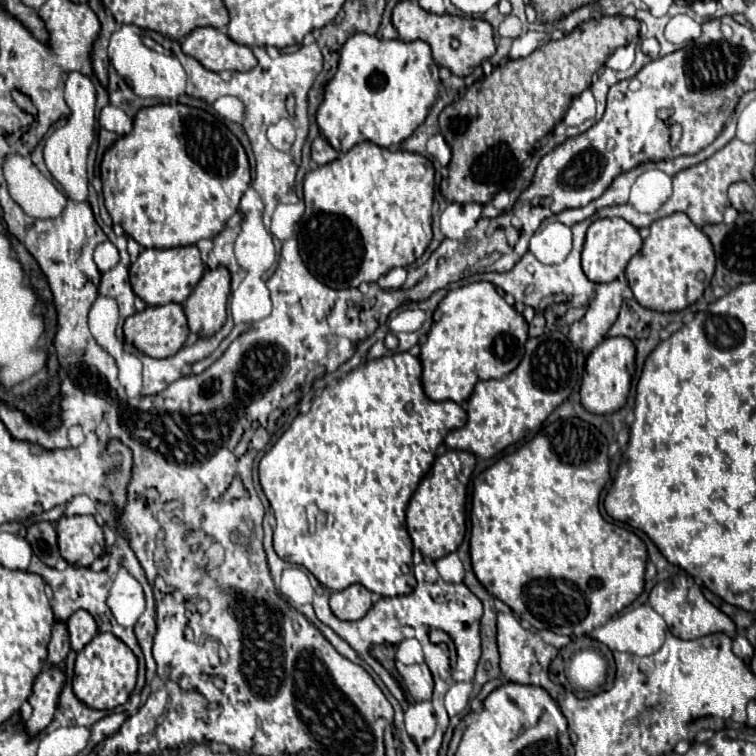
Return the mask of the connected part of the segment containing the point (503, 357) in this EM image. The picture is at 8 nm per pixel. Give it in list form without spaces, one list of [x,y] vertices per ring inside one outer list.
[[[470,283],[448,291],[432,315],[434,323],[422,343],[422,385],[432,401],[462,403],[482,379],[500,379],[514,371],[524,357],[528,323],[490,283]]]

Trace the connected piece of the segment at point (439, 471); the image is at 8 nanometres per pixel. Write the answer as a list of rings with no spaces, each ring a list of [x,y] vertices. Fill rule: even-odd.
[[[448,449],[444,455],[436,457],[430,475],[426,475],[418,489],[414,491],[408,511],[406,511],[406,525],[408,533],[412,537],[414,547],[426,557],[426,559],[440,559],[446,553],[452,553],[458,549],[458,545],[464,539],[466,533],[466,487],[470,481],[470,475],[474,471],[476,457],[468,451]]]

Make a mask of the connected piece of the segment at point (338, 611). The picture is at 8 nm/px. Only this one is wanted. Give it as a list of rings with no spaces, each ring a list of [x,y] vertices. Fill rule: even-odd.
[[[350,585],[344,591],[332,593],[330,609],[342,621],[358,621],[372,607],[372,593],[362,585]]]

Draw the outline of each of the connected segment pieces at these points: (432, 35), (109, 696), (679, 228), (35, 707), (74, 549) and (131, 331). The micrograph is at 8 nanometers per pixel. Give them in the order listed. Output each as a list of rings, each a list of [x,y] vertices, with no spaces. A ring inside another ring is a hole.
[[[416,1],[396,3],[396,7],[392,9],[392,23],[398,29],[402,41],[416,41],[416,39],[426,41],[432,47],[434,61],[442,67],[448,67],[454,75],[460,75],[460,77],[470,75],[476,65],[480,65],[484,59],[492,57],[496,51],[494,31],[492,31],[492,25],[488,21],[466,19],[466,17],[450,15],[450,13],[436,15],[436,13],[424,11]],[[454,39],[460,43],[460,47],[456,51],[450,45]]]
[[[98,633],[76,657],[72,691],[84,705],[100,711],[110,711],[128,701],[136,685],[136,673],[138,661],[134,653],[112,633]]]
[[[672,213],[668,217],[656,219],[650,225],[650,235],[644,239],[644,245],[640,253],[636,253],[626,267],[626,279],[628,285],[636,297],[636,301],[642,307],[654,309],[654,311],[682,311],[694,301],[698,301],[704,293],[704,289],[710,285],[710,279],[714,275],[714,251],[708,235],[700,227],[696,227],[686,213]]]
[[[48,667],[36,677],[32,695],[28,699],[28,703],[32,705],[32,717],[26,721],[28,737],[42,733],[50,725],[64,679],[66,677],[58,667]]]
[[[92,515],[62,517],[56,523],[56,533],[60,555],[72,567],[88,567],[96,559],[96,545],[104,551],[102,527]]]
[[[166,303],[166,305],[158,305],[158,307],[146,307],[140,313],[130,315],[124,321],[124,337],[126,341],[130,341],[132,345],[136,345],[142,353],[156,357],[156,359],[164,359],[164,357],[172,357],[176,355],[186,339],[188,339],[188,321],[184,315],[184,307],[180,303]]]

